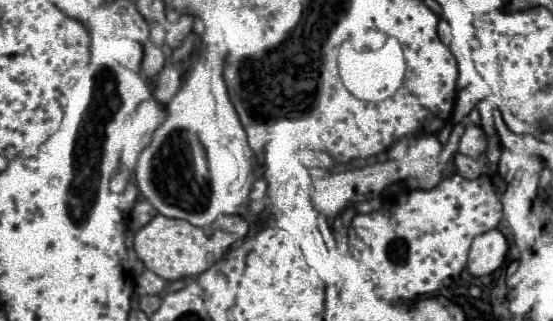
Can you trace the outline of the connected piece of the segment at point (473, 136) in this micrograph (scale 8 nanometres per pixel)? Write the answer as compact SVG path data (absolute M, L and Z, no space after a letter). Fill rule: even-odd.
M469 124L465 128L465 132L463 132L463 136L461 136L459 152L465 154L465 156L471 156L471 158L477 158L485 150L487 150L487 136L485 136L485 132L479 126Z

